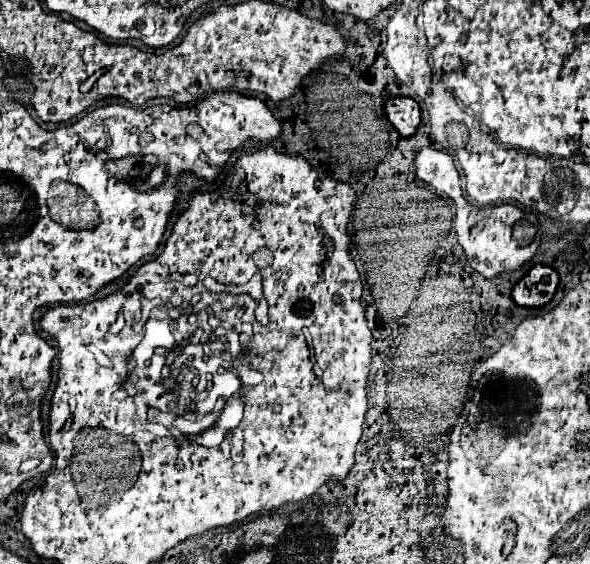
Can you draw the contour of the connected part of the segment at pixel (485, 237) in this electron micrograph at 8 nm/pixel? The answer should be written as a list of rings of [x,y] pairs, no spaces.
[[[469,202],[461,204],[461,208],[457,208],[455,220],[453,220],[453,228],[457,232],[459,244],[463,246],[469,266],[475,268],[479,274],[493,278],[505,270],[515,270],[519,268],[523,262],[531,260],[537,253],[537,244],[530,244],[521,247],[512,238],[513,224],[525,216],[525,212],[515,206],[515,204],[497,204],[497,206],[485,206],[485,208],[475,208]]]

